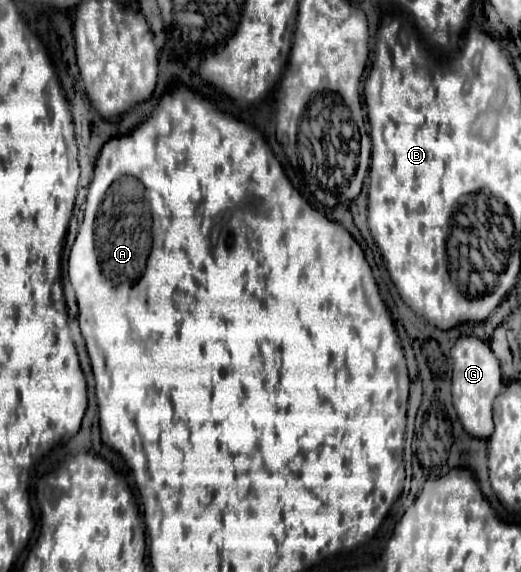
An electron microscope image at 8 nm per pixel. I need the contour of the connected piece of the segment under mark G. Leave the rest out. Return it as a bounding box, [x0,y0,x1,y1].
[451,334,503,438]

